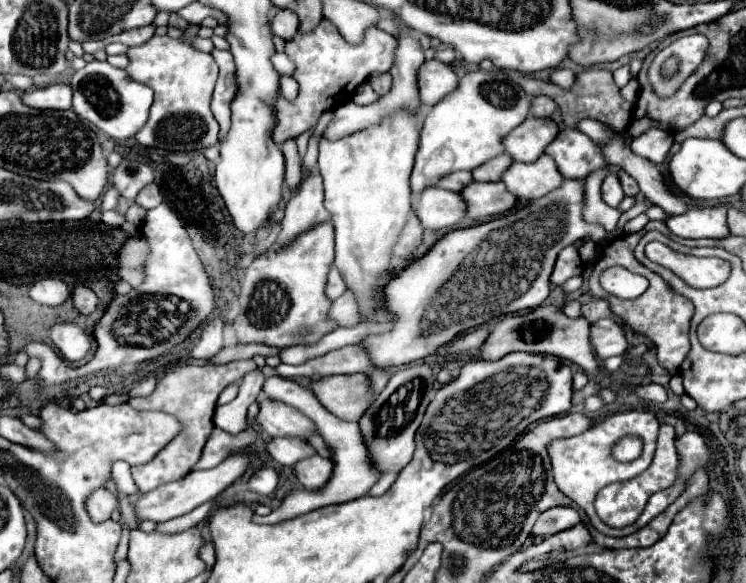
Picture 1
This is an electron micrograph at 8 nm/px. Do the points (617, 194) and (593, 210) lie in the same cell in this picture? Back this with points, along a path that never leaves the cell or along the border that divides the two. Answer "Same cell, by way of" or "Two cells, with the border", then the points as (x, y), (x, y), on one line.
Two cells, with the border (610, 174), (604, 179), (604, 181), (602, 181), (601, 198), (604, 200), (604, 203), (607, 203), (610, 207), (617, 208)

